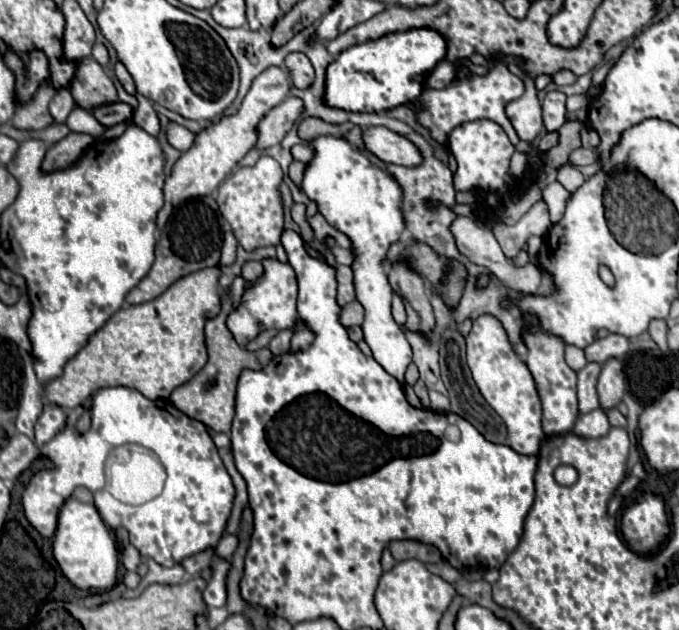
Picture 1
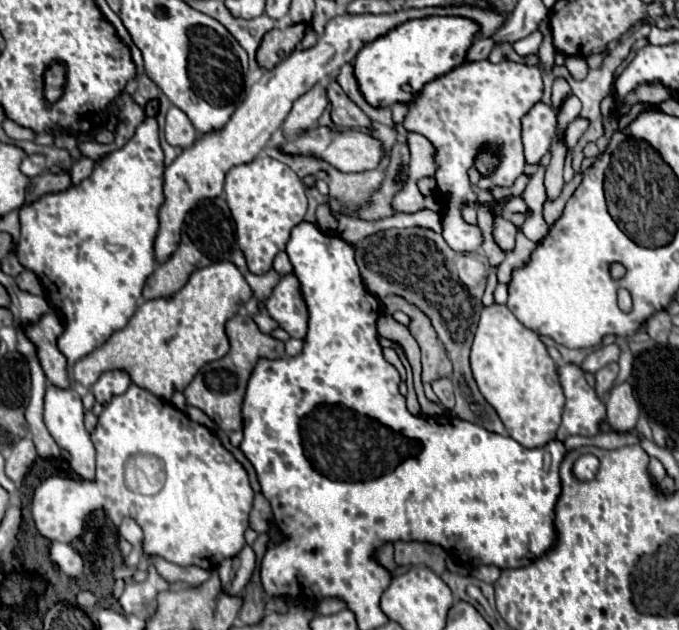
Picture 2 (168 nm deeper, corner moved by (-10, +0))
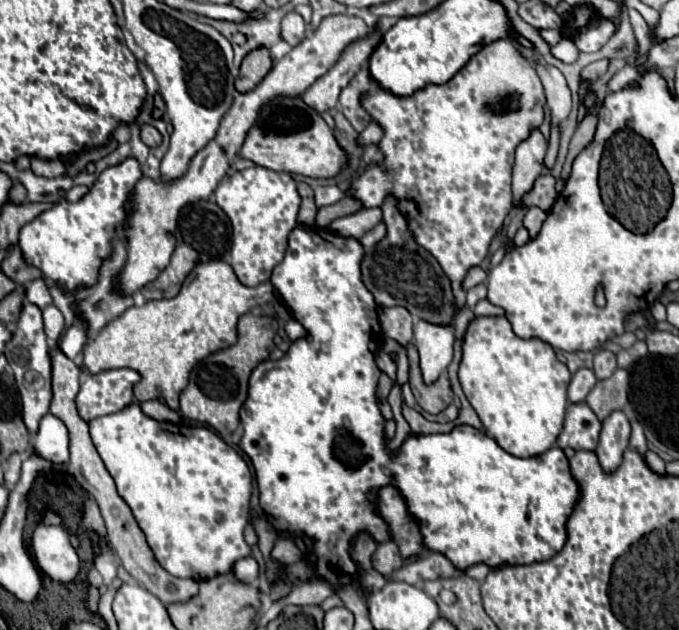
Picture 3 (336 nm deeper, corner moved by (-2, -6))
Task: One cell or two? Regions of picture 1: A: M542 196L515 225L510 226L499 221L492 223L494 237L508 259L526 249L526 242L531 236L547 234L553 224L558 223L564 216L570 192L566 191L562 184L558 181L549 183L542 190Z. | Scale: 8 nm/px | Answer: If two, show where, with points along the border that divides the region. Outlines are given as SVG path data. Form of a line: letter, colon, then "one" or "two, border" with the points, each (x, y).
A: two, border (543, 198), (547, 206), (549, 219), (553, 223)

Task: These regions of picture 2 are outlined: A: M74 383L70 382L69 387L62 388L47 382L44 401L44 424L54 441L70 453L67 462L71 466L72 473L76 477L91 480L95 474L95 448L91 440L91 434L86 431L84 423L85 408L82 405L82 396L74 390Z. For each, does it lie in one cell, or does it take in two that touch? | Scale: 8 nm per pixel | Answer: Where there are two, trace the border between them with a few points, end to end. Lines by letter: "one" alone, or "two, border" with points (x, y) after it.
A: one

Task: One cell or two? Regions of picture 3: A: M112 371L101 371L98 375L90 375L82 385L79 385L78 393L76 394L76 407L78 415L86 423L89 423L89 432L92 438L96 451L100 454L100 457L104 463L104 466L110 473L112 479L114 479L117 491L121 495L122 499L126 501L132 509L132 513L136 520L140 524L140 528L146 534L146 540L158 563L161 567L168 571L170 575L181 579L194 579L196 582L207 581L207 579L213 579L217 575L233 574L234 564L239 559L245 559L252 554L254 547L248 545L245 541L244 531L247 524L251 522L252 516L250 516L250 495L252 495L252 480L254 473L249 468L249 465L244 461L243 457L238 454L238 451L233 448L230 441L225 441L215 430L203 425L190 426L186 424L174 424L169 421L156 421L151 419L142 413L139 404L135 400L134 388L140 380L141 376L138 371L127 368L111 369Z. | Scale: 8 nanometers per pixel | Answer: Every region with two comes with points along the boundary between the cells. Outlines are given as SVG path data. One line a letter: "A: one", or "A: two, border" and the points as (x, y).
A: two, border (135, 401), (116, 412), (103, 414), (88, 422)

